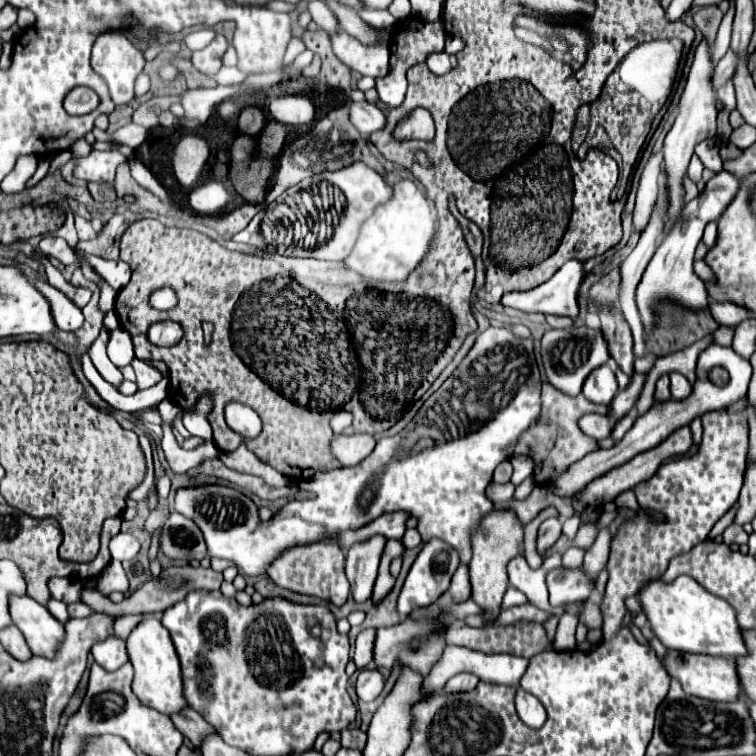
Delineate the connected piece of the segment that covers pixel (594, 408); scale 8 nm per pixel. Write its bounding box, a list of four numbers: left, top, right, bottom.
[507,382,607,486]

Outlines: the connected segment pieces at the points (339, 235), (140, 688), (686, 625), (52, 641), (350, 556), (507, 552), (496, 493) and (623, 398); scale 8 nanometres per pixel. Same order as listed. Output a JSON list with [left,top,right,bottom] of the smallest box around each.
[[321,162,391,246],[125,616,187,714],[639,576,747,658],[11,596,63,658],[345,536,387,602],[469,510,523,624],[485,482,515,504],[609,374,647,422]]

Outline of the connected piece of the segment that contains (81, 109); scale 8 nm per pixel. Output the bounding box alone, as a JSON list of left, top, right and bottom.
[65,86,99,116]

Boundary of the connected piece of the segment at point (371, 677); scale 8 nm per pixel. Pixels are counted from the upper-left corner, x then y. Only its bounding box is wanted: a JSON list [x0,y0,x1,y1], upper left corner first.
[357,668,385,702]

